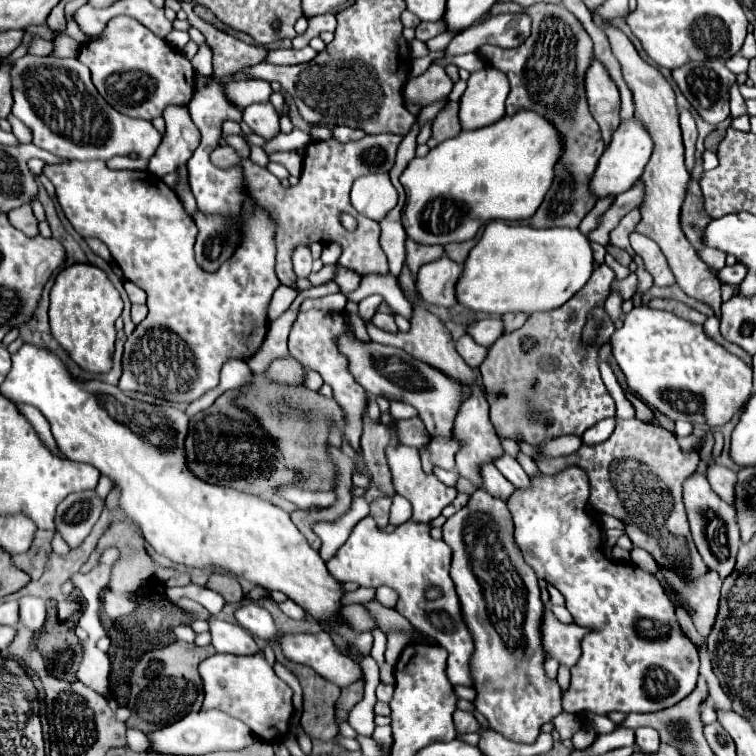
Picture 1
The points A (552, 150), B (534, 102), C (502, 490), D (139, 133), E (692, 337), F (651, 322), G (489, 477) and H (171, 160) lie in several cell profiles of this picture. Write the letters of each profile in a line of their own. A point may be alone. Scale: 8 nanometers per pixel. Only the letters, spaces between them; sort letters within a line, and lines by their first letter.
A
B
C G
D
E F
H

